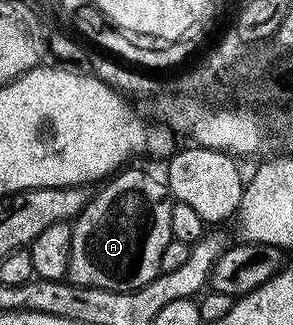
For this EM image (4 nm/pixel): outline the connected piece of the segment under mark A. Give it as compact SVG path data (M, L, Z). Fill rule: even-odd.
M130 168L112 175L100 187L104 188L96 196L94 193L83 207L83 211L75 217L66 275L66 279L72 284L97 286L105 290L137 290L153 282L153 278L159 275L161 256L173 239L170 228L173 197L160 177L158 180L139 168Z

